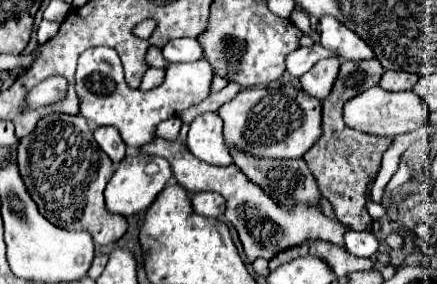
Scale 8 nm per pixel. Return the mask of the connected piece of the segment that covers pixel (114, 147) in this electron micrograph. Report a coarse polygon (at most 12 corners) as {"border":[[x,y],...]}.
{"border":[[112,126],[94,128],[94,138],[114,164],[126,144]]}

